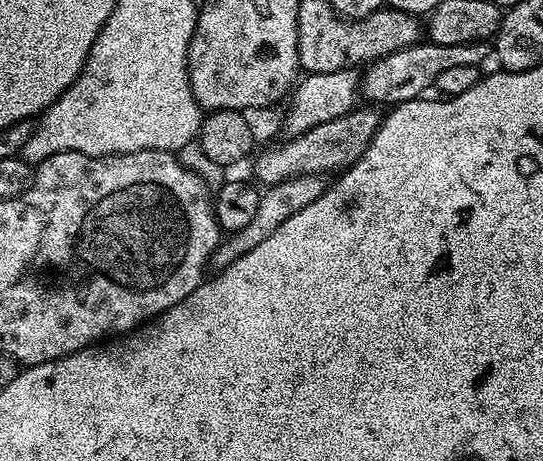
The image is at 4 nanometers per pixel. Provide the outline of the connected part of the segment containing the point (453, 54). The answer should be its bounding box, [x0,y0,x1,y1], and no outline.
[360,42,488,106]

